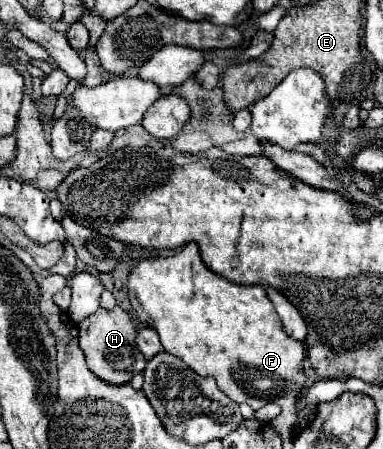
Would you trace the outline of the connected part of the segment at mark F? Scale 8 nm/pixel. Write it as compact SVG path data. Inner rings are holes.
M187 243L171 257L141 259L133 265L127 281L129 303L137 321L153 327L159 333L161 345L167 353L179 357L189 369L201 377L213 377L217 387L235 403L247 403L261 409L275 401L283 411L295 411L295 395L305 387L305 345L285 335L281 321L261 285L237 285L209 271L201 261L197 243Z

